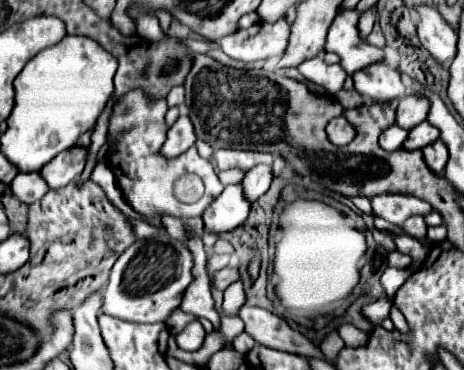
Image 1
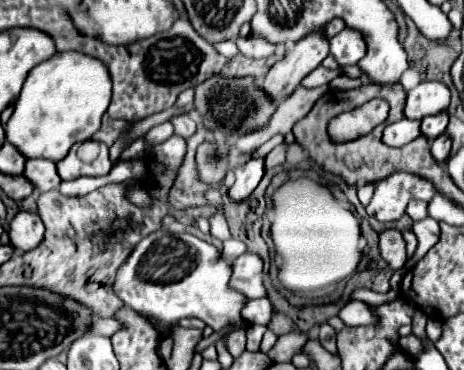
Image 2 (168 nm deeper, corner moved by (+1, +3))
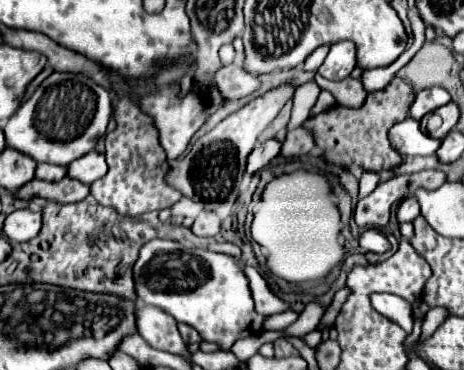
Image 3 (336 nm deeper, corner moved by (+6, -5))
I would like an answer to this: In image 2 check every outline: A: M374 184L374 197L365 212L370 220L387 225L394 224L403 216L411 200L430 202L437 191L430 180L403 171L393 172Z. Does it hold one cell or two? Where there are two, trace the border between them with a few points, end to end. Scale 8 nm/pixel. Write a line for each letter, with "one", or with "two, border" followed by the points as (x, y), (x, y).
A: one

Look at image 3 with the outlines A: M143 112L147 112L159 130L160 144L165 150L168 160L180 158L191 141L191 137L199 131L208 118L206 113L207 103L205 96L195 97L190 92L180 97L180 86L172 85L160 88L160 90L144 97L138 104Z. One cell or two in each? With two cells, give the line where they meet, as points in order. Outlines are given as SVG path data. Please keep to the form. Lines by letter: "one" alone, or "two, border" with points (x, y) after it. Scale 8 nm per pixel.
A: one

